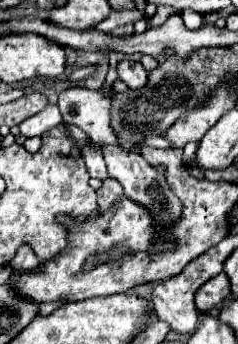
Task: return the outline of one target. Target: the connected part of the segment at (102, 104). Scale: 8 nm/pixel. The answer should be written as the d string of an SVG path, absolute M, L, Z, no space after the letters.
M72 86L62 90L58 108L64 122L82 128L94 144L118 144L118 138L110 126L112 98L112 94L102 94L100 90Z

